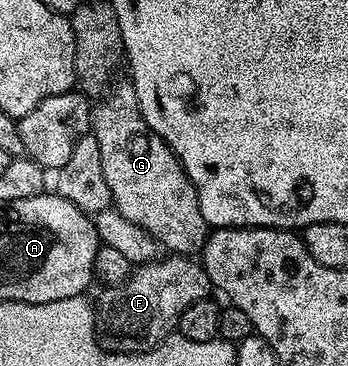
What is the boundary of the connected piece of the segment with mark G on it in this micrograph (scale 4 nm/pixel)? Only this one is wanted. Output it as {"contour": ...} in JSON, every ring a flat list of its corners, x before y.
{"contour":[[131,84,119,85,93,108,90,130,98,139,98,151,102,151,102,175,106,175,112,204,122,216,155,237,165,250,176,255,199,254,210,227,202,219,198,195,174,151,146,123]]}

